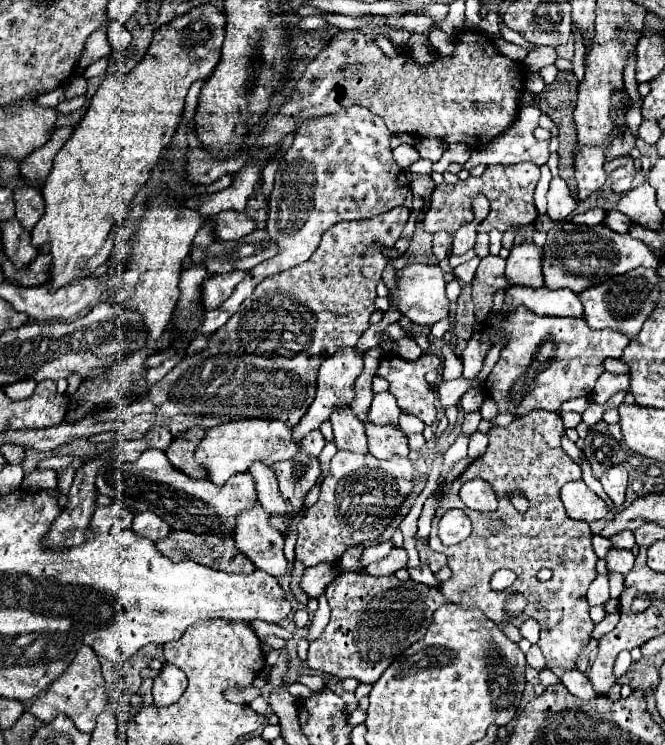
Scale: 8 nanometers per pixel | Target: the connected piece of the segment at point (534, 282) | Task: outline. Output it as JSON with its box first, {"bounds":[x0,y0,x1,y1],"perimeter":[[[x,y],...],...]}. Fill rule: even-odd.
{"bounds":[506,239,542,287],"perimeter":[[[526,239],[518,241],[512,247],[510,257],[506,259],[506,279],[510,281],[510,285],[528,283],[528,287],[542,287],[542,247]]]}

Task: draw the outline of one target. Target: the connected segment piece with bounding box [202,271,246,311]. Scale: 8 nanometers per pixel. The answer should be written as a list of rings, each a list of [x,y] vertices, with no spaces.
[[[234,271],[232,275],[214,275],[214,279],[206,279],[202,283],[204,311],[218,309],[232,295],[232,291],[244,279],[244,275],[244,271]]]

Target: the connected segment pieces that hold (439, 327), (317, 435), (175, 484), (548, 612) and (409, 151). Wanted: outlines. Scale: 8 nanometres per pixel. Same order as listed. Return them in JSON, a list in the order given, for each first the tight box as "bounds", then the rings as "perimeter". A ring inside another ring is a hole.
[{"bounds":[430,317,452,339],"perimeter":[[[446,317],[446,319],[438,321],[438,323],[432,327],[430,335],[432,335],[432,337],[436,337],[436,339],[442,339],[442,337],[444,337],[448,331],[452,331],[452,321]]]},{"bounds":[300,429,326,457],"perimeter":[[[318,429],[310,431],[310,433],[300,441],[300,447],[302,447],[304,451],[308,451],[308,455],[312,455],[312,457],[318,457],[320,451],[324,449],[324,445],[326,445],[326,441],[324,441],[324,437],[322,437],[322,433],[320,433]]]},{"bounds":[96,449,258,535],"perimeter":[[[148,449],[140,455],[134,463],[110,461],[106,463],[96,477],[98,493],[112,497],[126,509],[138,511],[152,511],[162,517],[172,529],[178,531],[194,531],[202,535],[234,535],[236,531],[236,517],[242,511],[252,509],[258,501],[256,497],[256,483],[250,473],[234,475],[224,487],[216,487],[208,483],[208,479],[190,479],[188,475],[180,473],[172,467],[164,451]]]},{"bounds":[428,411,598,677],"perimeter":[[[532,411],[524,417],[516,417],[508,427],[494,427],[488,433],[490,445],[486,453],[476,461],[472,461],[470,467],[460,477],[456,477],[452,483],[448,483],[442,489],[442,501],[436,511],[436,515],[442,515],[448,509],[462,509],[474,525],[472,535],[458,545],[446,547],[438,539],[440,519],[434,519],[432,533],[428,539],[434,551],[440,551],[448,557],[448,567],[454,573],[452,579],[448,579],[440,591],[448,595],[448,599],[462,609],[470,609],[470,607],[480,609],[498,627],[504,623],[520,627],[526,619],[536,619],[540,623],[538,647],[544,651],[546,667],[558,677],[564,671],[576,667],[574,665],[576,655],[590,641],[594,623],[588,615],[586,591],[590,581],[594,581],[596,577],[594,565],[598,561],[592,548],[592,532],[589,524],[568,519],[560,501],[562,485],[582,477],[580,467],[560,447],[562,435],[564,435],[564,425],[560,415],[548,411]],[[468,479],[484,479],[492,485],[500,503],[498,511],[480,513],[468,509],[462,503],[458,491]],[[500,489],[522,489],[522,493],[530,501],[530,509],[524,515],[518,513],[512,507],[508,495],[500,493]],[[486,523],[492,525],[498,523],[496,533],[490,533]],[[542,567],[554,571],[552,579],[546,583],[540,583],[536,579],[536,571]],[[498,569],[512,569],[518,577],[514,585],[510,585],[504,591],[494,591],[490,587],[490,579]],[[512,591],[518,591],[528,599],[528,607],[520,617],[508,617],[504,611],[506,597]]]},{"bounds":[392,145,420,169],"perimeter":[[[400,145],[400,147],[396,147],[396,149],[392,151],[392,155],[394,155],[394,161],[396,161],[402,169],[408,169],[414,161],[420,159],[418,151],[416,151],[412,145]]]}]

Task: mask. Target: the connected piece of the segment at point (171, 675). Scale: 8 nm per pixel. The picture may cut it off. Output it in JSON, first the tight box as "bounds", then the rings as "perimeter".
{"bounds":[152,663,186,705],"perimeter":[[[166,663],[160,671],[160,675],[154,677],[154,687],[152,687],[154,703],[170,705],[176,699],[180,699],[184,689],[186,689],[186,675],[176,665]]]}

